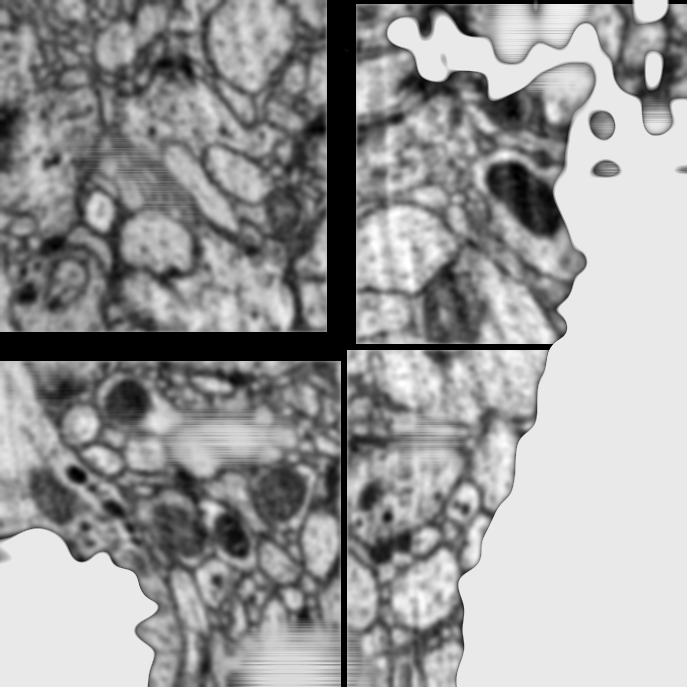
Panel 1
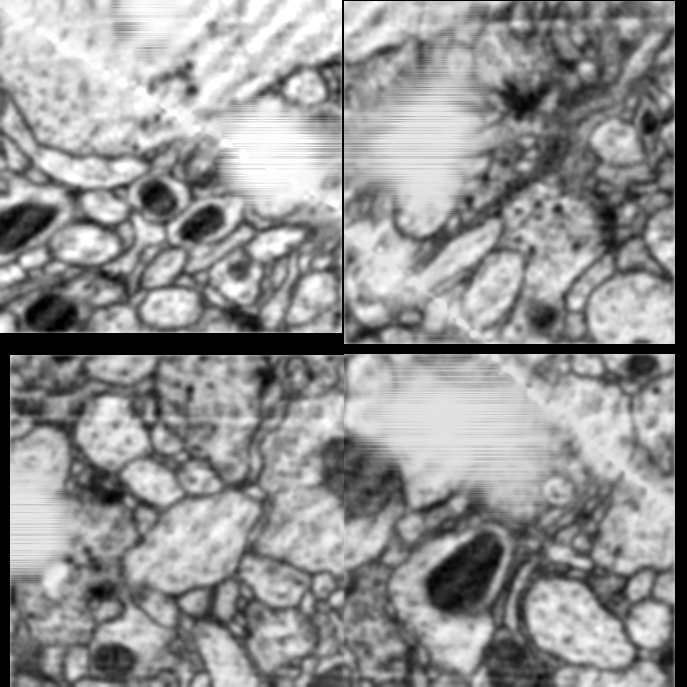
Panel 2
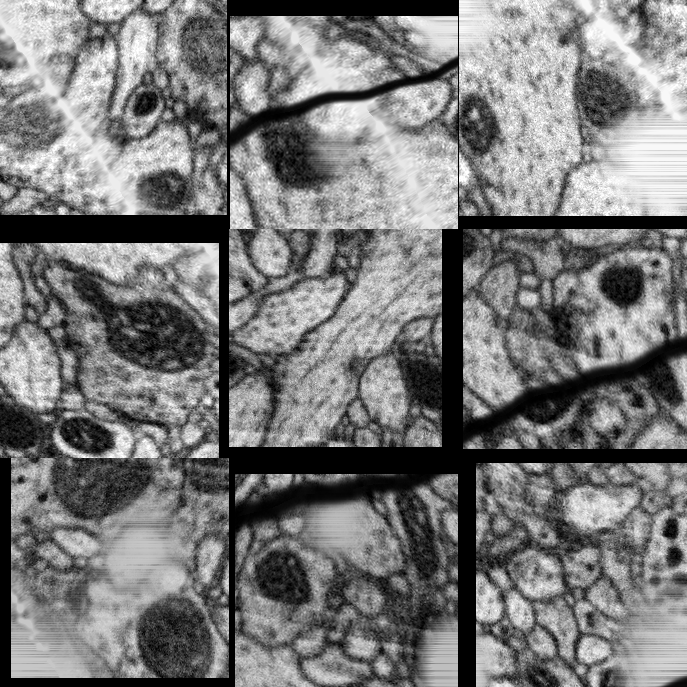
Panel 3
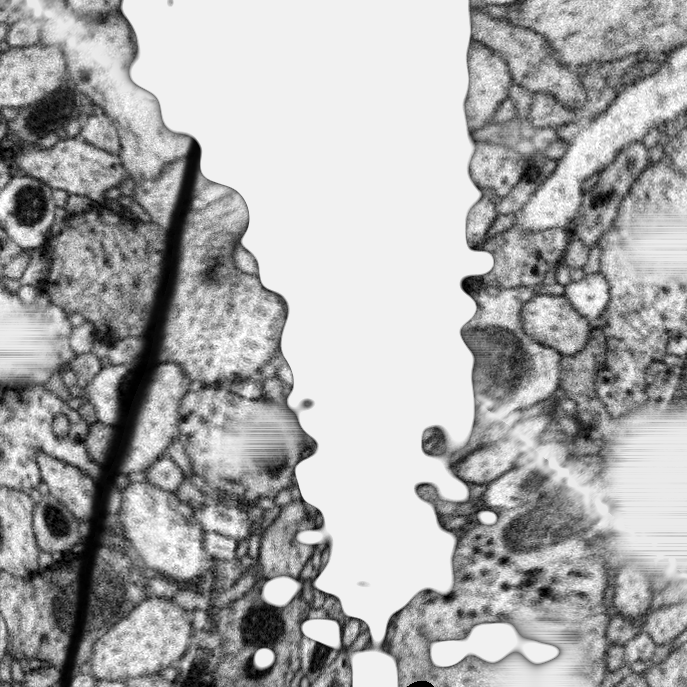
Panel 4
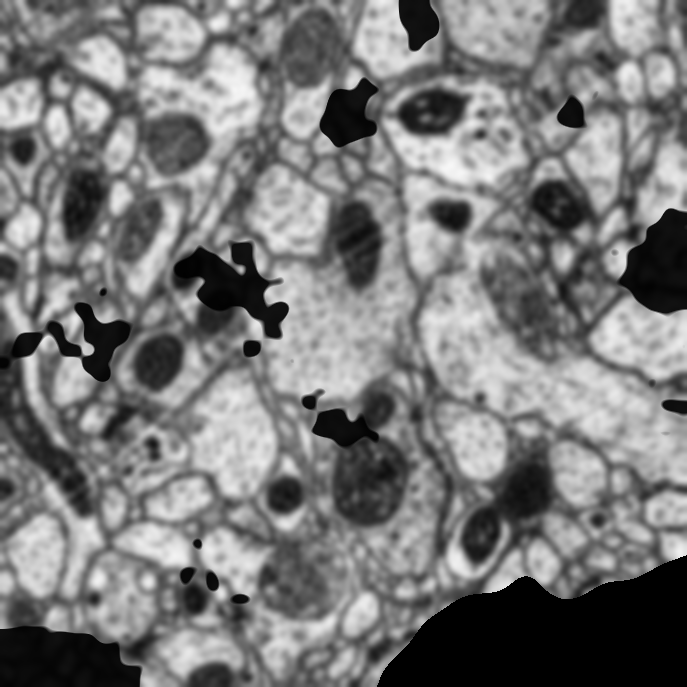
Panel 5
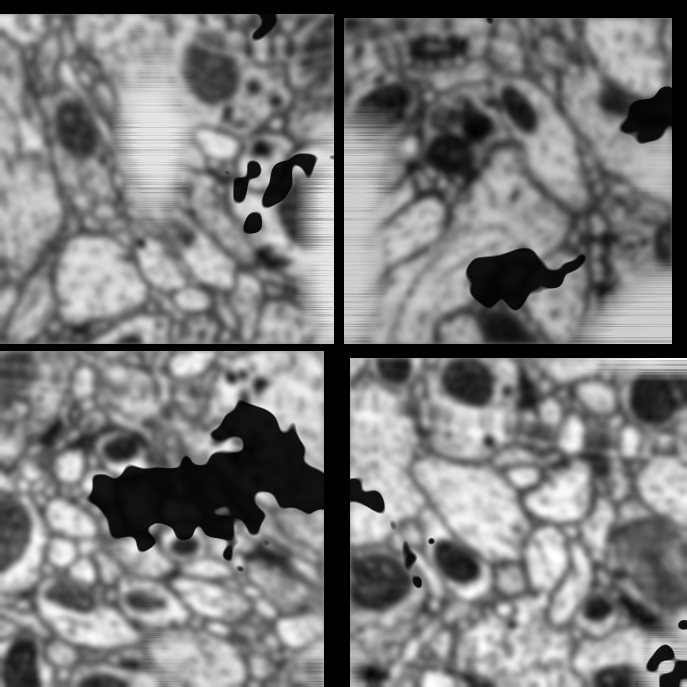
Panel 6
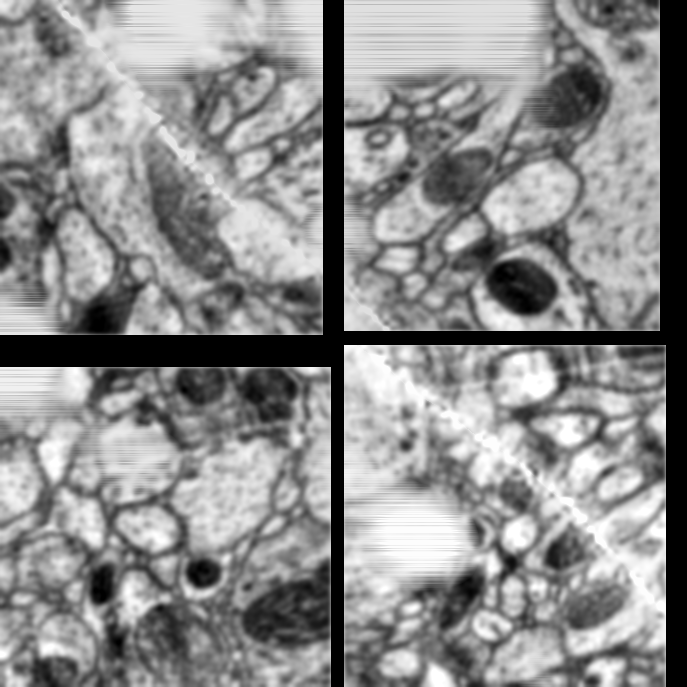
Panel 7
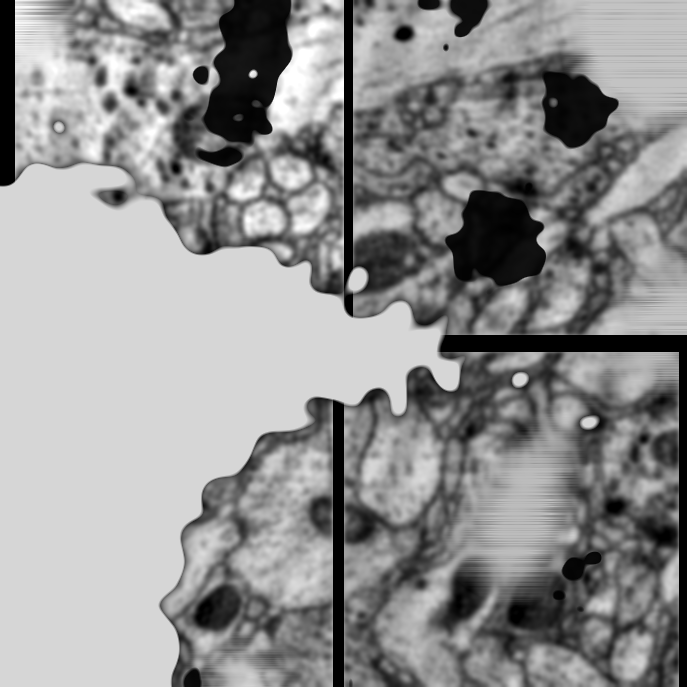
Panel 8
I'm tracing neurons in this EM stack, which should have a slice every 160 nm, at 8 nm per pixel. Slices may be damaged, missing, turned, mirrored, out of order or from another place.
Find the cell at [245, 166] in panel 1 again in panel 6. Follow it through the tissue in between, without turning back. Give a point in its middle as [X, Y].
[207, 261]

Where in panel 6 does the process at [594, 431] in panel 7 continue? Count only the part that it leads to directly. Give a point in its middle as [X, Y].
[122, 454]

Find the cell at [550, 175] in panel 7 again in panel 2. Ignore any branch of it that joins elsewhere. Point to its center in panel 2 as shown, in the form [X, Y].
[641, 318]

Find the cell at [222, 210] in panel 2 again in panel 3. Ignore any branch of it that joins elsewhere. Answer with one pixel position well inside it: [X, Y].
[613, 680]

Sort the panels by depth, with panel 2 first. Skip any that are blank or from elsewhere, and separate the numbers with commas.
2, 1, 8, 4, 6, 3, 5, 7

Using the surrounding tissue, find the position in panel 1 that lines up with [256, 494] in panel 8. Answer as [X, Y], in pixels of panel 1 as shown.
[434, 398]

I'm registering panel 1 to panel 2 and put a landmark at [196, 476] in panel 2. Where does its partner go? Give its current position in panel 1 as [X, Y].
[470, 507]

